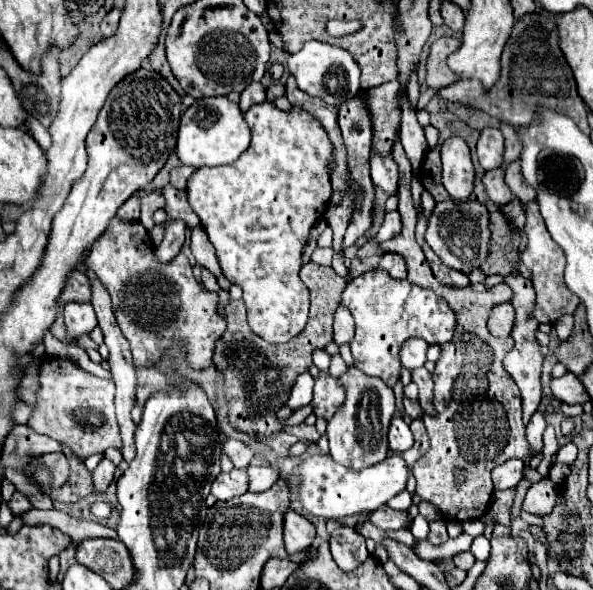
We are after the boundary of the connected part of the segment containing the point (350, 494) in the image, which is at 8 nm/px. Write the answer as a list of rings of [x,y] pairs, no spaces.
[[[311,454],[299,464],[297,490],[299,490],[301,506],[311,516],[325,518],[325,520],[341,520],[345,516],[377,510],[389,498],[393,498],[405,488],[407,476],[409,476],[409,466],[401,456],[385,458],[383,462],[357,472],[337,464],[331,458],[331,454]]]

